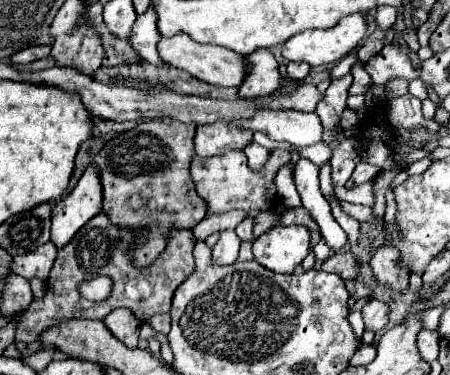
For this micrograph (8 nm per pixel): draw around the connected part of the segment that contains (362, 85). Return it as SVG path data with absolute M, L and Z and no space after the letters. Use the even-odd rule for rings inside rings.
M358 61L351 68L353 82L349 88L348 95L365 94L372 85L372 80L369 74L365 71L364 64Z

